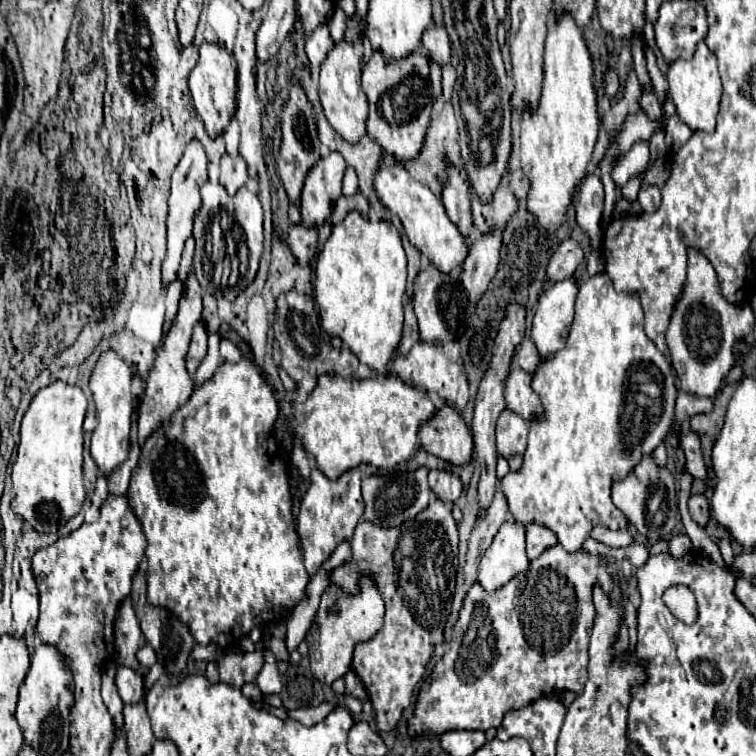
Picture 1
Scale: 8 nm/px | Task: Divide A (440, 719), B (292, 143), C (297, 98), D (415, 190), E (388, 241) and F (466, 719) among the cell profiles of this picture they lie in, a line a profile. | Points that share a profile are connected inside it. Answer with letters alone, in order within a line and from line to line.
A F
B C
D
E

